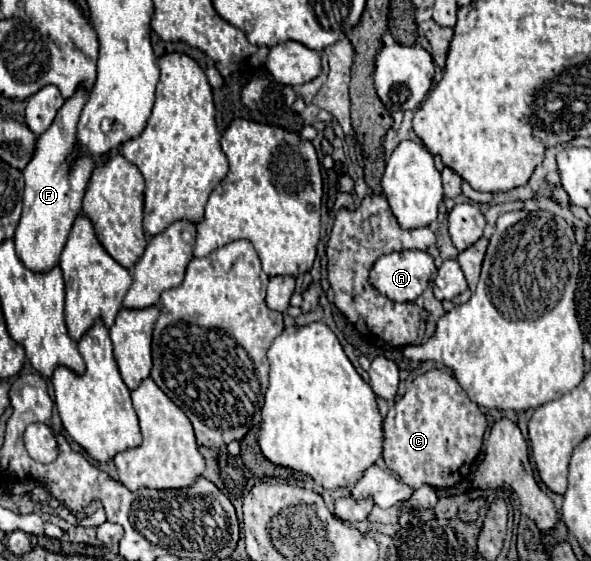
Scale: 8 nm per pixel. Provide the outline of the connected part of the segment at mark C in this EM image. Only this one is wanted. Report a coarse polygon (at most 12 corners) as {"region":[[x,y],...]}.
{"region":[[450,372],[414,378],[386,414],[384,462],[452,488],[486,418]]}

